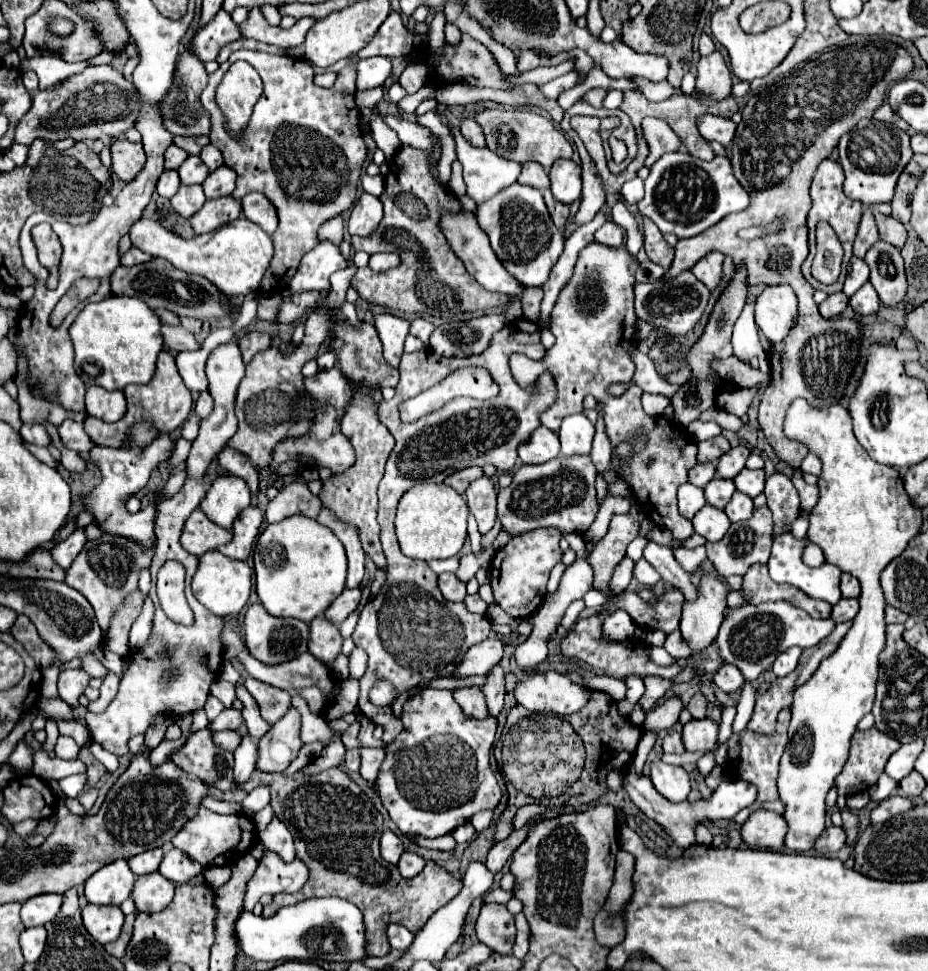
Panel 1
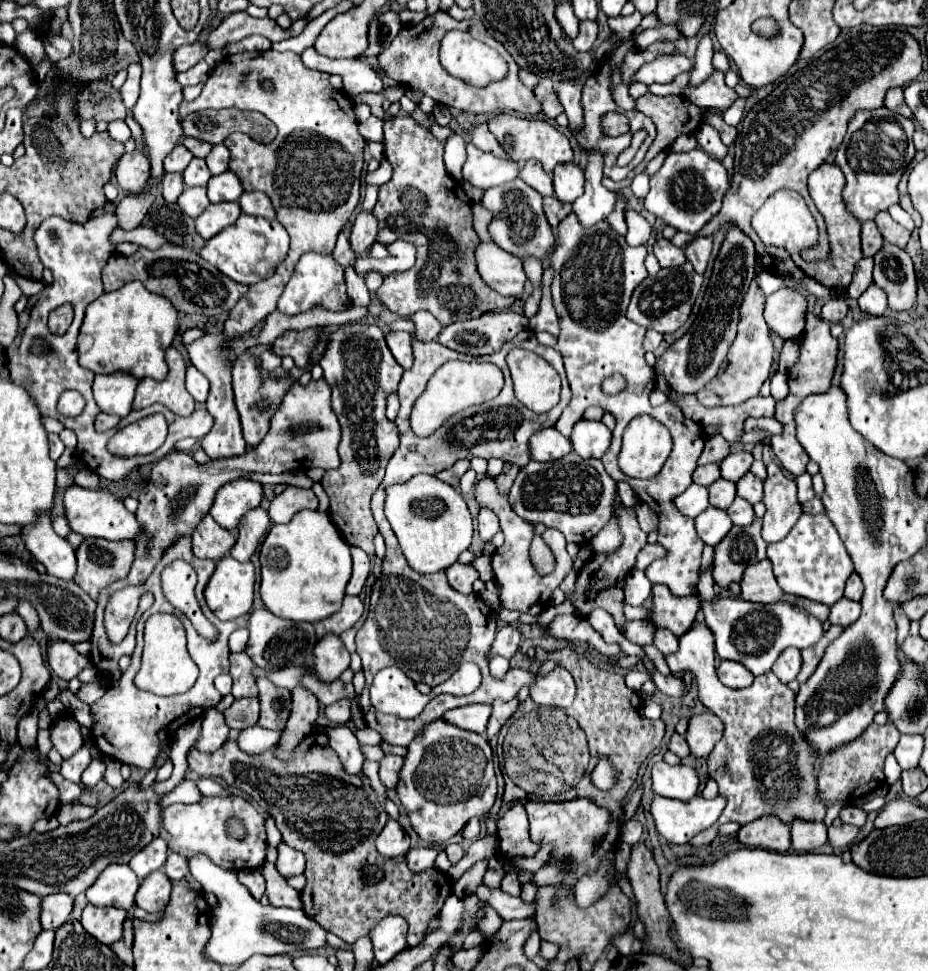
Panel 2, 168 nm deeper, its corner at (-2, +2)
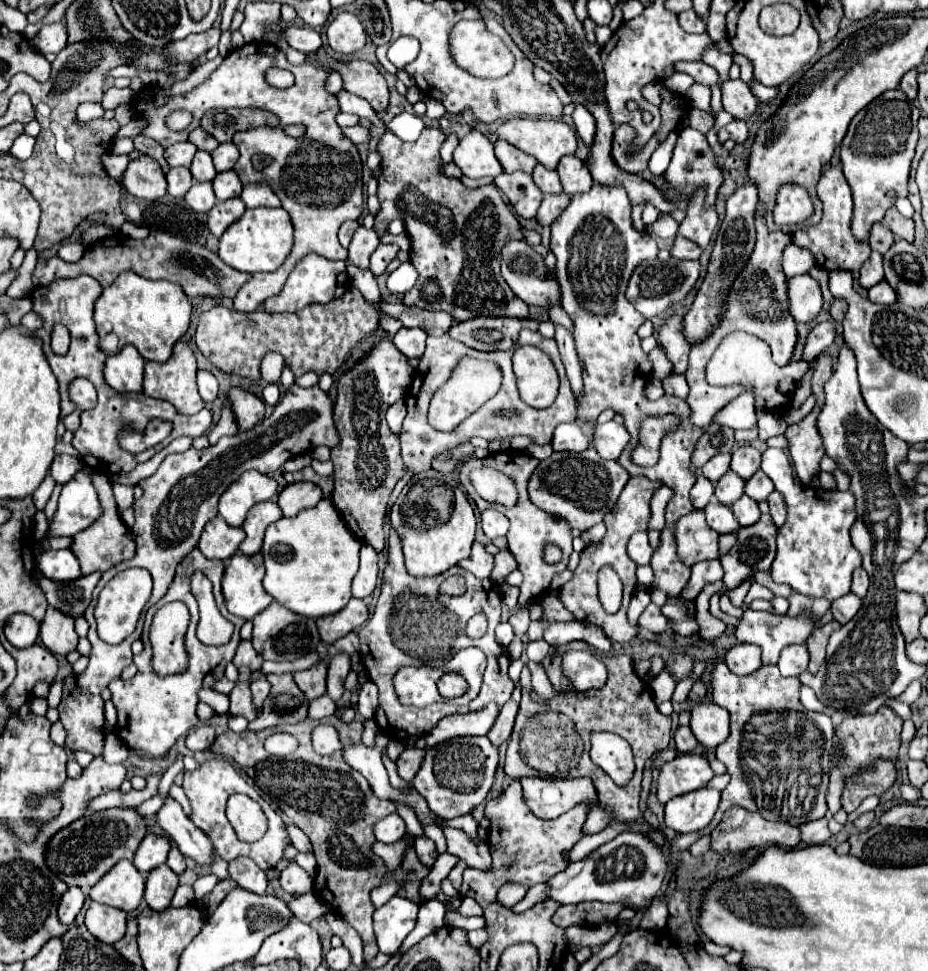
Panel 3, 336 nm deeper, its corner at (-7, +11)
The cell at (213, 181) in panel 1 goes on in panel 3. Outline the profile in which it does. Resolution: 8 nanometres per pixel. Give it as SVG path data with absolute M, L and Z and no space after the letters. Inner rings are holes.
M223 171L223 173L217 173L217 177L213 179L213 189L215 189L217 199L225 201L231 197L239 197L243 183L235 171Z

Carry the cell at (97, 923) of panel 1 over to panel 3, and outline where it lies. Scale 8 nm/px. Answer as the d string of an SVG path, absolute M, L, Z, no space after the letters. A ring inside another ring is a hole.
M93 901L85 915L85 927L97 941L113 945L125 935L125 915L121 909Z

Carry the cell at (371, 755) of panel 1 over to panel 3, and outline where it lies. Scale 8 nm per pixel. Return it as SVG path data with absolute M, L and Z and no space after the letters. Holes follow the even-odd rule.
M407 747L401 753L401 757L397 761L397 771L407 783L411 783L415 779L417 771L419 771L419 767L423 763L423 757L425 757L425 751L419 749L419 747Z

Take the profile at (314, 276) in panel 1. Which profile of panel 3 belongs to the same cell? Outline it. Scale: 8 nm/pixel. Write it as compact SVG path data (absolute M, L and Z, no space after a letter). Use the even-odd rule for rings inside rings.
M309 253L305 255L297 267L289 273L283 289L279 295L269 297L265 301L265 311L271 313L279 313L279 311L297 311L301 307L307 307L311 303L329 303L335 299L337 295L337 287L339 287L339 279L341 279L341 265L346 267L345 261L331 261L317 255L317 253Z

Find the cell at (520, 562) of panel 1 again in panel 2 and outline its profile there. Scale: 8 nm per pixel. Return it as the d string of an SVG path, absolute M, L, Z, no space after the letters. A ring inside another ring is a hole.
M482 478L476 484L476 500L478 500L480 506L486 506L486 508L490 508L490 510L496 512L496 516L500 518L500 528L502 528L502 532L506 536L504 546L498 548L496 554L492 556L492 568L494 568L496 582L500 584L500 602L502 602L502 606L508 608L508 610L518 610L522 614L538 616L540 612L544 612L550 606L550 594L552 594L552 590L558 588L560 582L564 580L564 576L572 570L572 558L566 552L566 540L564 540L564 536L558 530L546 530L544 540L546 540L546 546L554 554L556 566L554 566L554 572L542 576L542 574L538 574L538 570L534 568L534 564L532 564L532 560L528 556L530 542L532 542L532 524L520 520L512 512L510 504L508 504L508 498L498 494L496 484L494 484L492 478Z

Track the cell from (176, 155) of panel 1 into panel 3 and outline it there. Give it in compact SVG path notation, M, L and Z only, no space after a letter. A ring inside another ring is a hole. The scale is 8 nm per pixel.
M189 141L175 143L169 149L165 149L165 161L169 163L169 167L179 167L179 165L189 167L195 153L197 153L197 147L193 143L189 143Z

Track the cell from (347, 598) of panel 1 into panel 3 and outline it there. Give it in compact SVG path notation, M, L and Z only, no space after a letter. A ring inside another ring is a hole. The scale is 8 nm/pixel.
M351 599L345 609L337 611L333 615L327 615L327 617L319 617L317 629L319 629L321 641L335 643L349 631L355 631L357 627L361 627L367 621L367 615L369 613L367 613L365 603L359 599Z

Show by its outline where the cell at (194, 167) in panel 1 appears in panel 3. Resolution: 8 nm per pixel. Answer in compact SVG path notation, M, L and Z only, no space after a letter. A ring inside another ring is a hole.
M197 151L193 163L191 163L191 175L195 181L213 181L213 177L217 175L211 155L205 151Z

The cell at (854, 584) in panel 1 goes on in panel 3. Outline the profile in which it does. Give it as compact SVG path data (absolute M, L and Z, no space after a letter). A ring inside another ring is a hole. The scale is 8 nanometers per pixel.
M859 567L859 569L853 573L853 585L851 585L851 591L853 591L855 595L859 595L859 597L865 597L867 587L869 587L869 577L867 577L867 573Z

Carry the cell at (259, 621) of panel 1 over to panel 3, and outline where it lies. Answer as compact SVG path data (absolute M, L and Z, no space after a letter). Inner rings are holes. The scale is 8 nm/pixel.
M273 601L265 611L261 611L261 615L257 615L257 619L253 619L253 647L257 649L257 653L261 653L263 659L293 661L297 657L307 655L309 651L315 651L317 643L319 635L315 621L285 609L277 601Z

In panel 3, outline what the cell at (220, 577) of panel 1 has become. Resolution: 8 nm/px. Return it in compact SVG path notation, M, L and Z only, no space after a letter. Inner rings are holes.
M233 555L225 569L223 595L229 613L251 621L257 613L261 613L273 597L263 591L263 555Z

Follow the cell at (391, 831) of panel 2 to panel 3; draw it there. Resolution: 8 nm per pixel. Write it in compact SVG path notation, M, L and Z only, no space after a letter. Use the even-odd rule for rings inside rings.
M391 813L375 823L373 833L375 839L381 843L397 843L407 833L407 829L405 829L405 821L397 813Z

